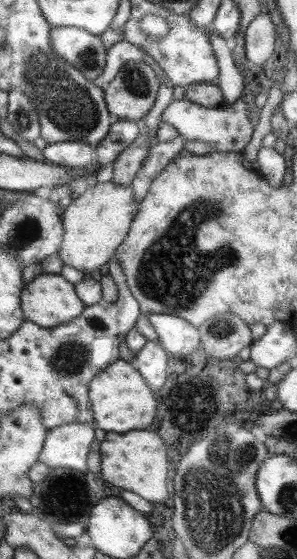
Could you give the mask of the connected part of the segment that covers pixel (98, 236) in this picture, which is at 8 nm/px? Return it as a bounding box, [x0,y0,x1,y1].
[59,181,138,273]

